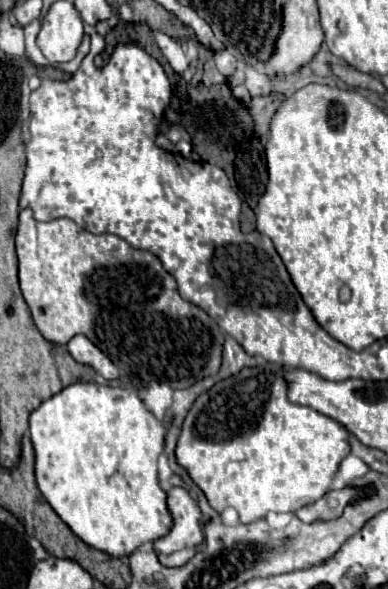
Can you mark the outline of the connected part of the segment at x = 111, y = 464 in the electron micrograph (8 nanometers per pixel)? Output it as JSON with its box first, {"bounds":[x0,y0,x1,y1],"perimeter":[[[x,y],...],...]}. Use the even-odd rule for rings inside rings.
{"bounds":[29,381,171,557],"perimeter":[[[77,381],[73,385],[67,385],[65,389],[61,389],[57,395],[49,397],[47,401],[43,401],[29,417],[29,432],[35,452],[34,473],[37,486],[47,503],[55,509],[55,513],[71,527],[71,531],[83,539],[87,545],[105,551],[113,557],[123,557],[123,555],[131,555],[141,543],[145,541],[155,541],[163,535],[169,533],[171,529],[171,513],[167,511],[167,503],[165,503],[165,491],[159,487],[159,479],[157,479],[157,459],[163,451],[163,443],[165,443],[165,435],[169,429],[169,421],[161,421],[157,419],[147,407],[145,403],[139,399],[139,395],[131,389],[131,387],[111,387],[111,385],[97,385],[97,383],[83,383]]]}

